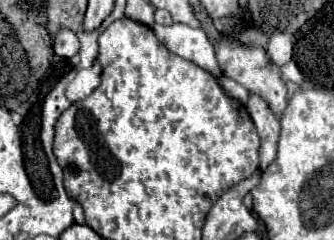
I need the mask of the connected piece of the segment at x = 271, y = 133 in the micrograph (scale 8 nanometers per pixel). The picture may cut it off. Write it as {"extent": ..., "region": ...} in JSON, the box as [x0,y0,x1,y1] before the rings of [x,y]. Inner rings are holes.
{"extent":[247,95,279,171],"region":[[[251,95],[249,97],[249,103],[247,103],[247,111],[259,131],[259,137],[261,137],[261,165],[259,165],[259,171],[265,171],[275,155],[277,155],[277,139],[279,139],[279,121],[275,119],[273,111],[269,109],[269,105],[257,97],[257,95]]]}

